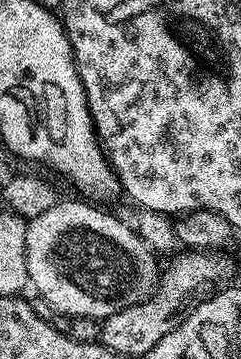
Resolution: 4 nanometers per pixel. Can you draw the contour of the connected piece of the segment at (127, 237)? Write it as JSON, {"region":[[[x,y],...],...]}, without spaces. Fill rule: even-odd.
{"region":[[[77,199],[59,201],[47,213],[39,213],[39,217],[28,220],[26,229],[26,263],[29,283],[32,290],[35,289],[45,298],[45,303],[53,311],[58,311],[61,315],[74,315],[77,319],[94,319],[100,321],[127,309],[131,305],[139,305],[145,302],[154,291],[157,290],[159,282],[159,266],[157,267],[158,256],[149,250],[149,246],[127,226],[124,218],[108,215],[105,211],[100,211],[97,207],[92,207],[89,203],[80,203]]]}

